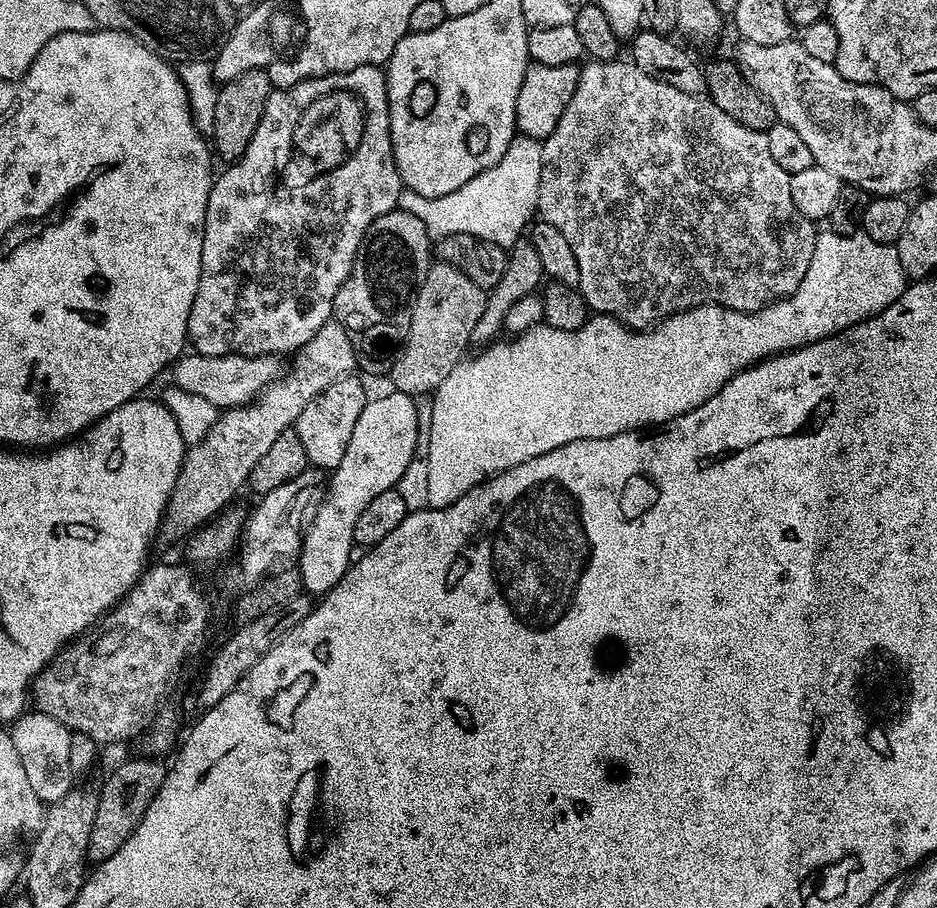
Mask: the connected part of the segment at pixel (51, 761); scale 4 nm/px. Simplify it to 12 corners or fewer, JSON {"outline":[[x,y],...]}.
{"outline":[[39,710],[11,725],[34,794],[73,791],[72,733]]}

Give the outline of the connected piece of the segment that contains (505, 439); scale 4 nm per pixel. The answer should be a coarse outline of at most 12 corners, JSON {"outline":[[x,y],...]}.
{"outline":[[819,233],[792,296],[539,323],[426,420],[427,507],[877,316],[898,250]]}

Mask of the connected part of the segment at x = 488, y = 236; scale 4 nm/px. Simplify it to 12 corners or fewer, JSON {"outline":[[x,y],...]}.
{"outline":[[517,134],[494,166],[442,198],[398,207],[433,238],[508,250],[537,215],[542,143]]}

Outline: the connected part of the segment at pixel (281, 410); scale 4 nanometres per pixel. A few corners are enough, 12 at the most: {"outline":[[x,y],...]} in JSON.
{"outline":[[329,318],[251,402],[185,451],[158,540],[222,512],[358,357]]}

